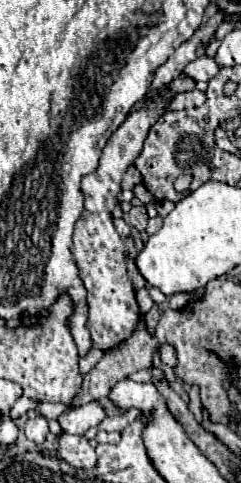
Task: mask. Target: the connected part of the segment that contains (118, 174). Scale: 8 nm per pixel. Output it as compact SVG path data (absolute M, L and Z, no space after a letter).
M186 73L178 75L174 81L170 81L168 89L154 101L148 101L144 107L136 109L126 117L126 121L116 129L116 133L108 139L106 147L102 149L100 165L94 173L86 175L82 179L82 193L86 199L86 211L82 219L78 219L74 229L74 245L72 245L72 257L78 263L80 277L84 281L84 287L88 291L88 329L92 335L92 343L98 349L110 351L118 343L122 343L134 327L138 325L140 309L136 303L136 293L132 287L132 281L126 273L126 253L124 253L124 241L118 237L114 229L112 211L118 203L120 193L120 181L124 171L134 163L134 159L142 153L148 129L154 125L154 121L168 109L170 101L186 91L192 91L196 87L196 81L190 79Z

